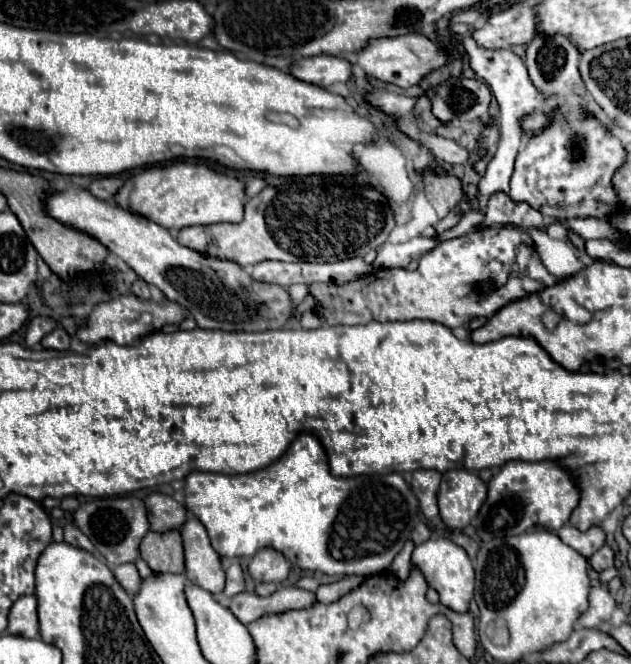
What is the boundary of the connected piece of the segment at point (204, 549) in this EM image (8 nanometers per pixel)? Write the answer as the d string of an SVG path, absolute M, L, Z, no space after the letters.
M191 517L183 525L181 535L185 545L185 575L189 581L209 593L221 593L225 587L225 569L221 557L211 547L205 527Z

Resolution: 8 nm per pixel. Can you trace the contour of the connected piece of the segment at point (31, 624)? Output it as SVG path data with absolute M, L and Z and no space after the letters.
M21 597L13 603L11 613L9 613L9 627L7 631L11 635L19 637L29 637L35 639L39 637L39 619L37 619L37 597Z

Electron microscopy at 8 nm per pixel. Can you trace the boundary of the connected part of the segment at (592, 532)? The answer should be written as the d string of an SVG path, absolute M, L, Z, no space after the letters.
M565 525L557 531L559 539L563 543L567 543L569 547L573 547L579 555L583 555L585 559L589 559L599 547L605 545L605 533L597 527L597 529L589 529L585 533L581 533L579 529L575 529L573 525Z

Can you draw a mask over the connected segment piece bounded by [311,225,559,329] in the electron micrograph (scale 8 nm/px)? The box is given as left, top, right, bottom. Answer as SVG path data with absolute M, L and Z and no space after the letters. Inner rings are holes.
M489 227L483 231L473 231L469 235L443 241L421 257L421 263L415 271L407 269L379 269L369 277L361 277L357 281L335 285L335 283L313 283L311 293L319 299L319 313L329 325L367 325L369 321L411 321L411 319L427 319L441 323L449 329L469 323L475 317L493 317L499 309L509 305L511 301L529 297L539 293L551 285L559 283L553 277L539 253L535 251L533 239L517 227ZM513 265L517 265L517 275L511 275Z

